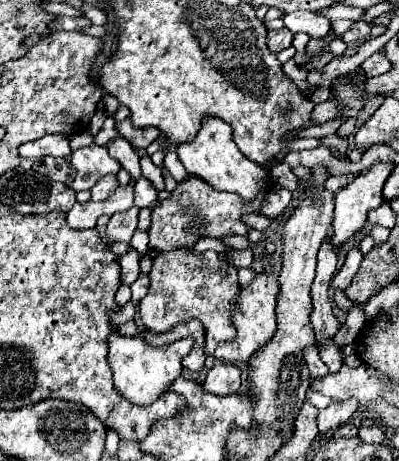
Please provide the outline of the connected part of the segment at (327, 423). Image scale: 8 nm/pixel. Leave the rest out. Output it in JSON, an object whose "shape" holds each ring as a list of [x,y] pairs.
{"shape":[[[349,399],[349,401],[341,401],[341,403],[331,403],[327,409],[321,409],[317,415],[317,425],[321,433],[327,433],[331,429],[337,429],[341,425],[345,425],[357,411],[359,403]]]}

